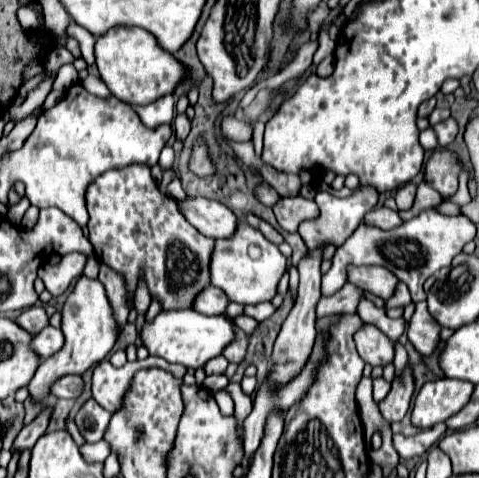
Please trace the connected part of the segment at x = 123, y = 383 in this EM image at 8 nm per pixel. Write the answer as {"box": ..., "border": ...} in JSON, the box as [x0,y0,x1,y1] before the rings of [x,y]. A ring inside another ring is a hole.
{"box":[93,357,187,413],"border":[[[147,357],[145,361],[125,363],[119,369],[115,369],[109,361],[101,361],[93,371],[93,399],[109,413],[117,413],[123,407],[125,393],[129,391],[135,373],[141,369],[153,369],[153,367],[165,369],[175,378],[182,378],[187,372],[183,365],[167,363],[161,357]]]}

